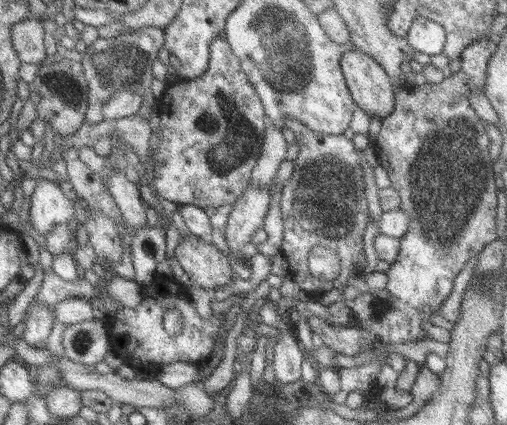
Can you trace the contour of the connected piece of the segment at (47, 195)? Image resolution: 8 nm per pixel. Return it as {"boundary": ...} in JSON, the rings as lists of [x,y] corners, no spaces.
{"boundary":[[[37,178],[29,203],[29,225],[35,233],[47,235],[51,225],[67,224],[75,216],[74,205],[64,197],[57,184]]]}

